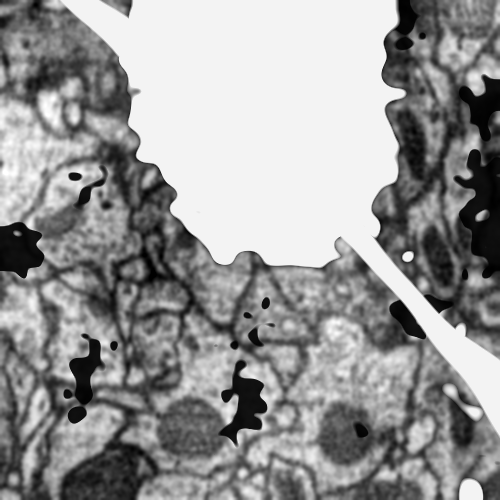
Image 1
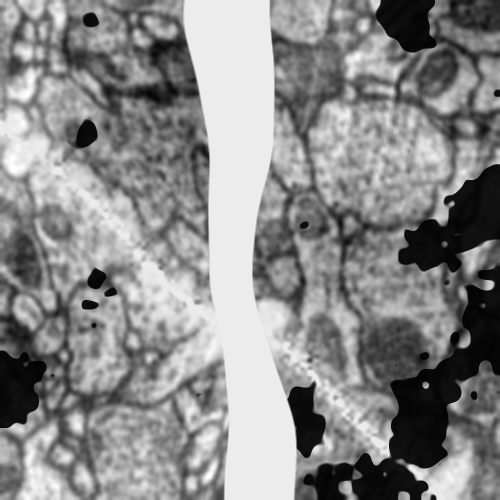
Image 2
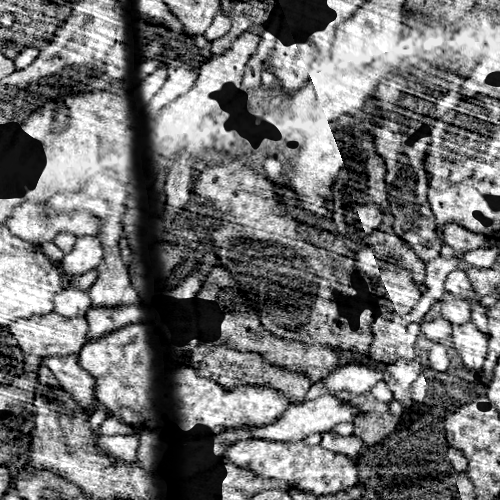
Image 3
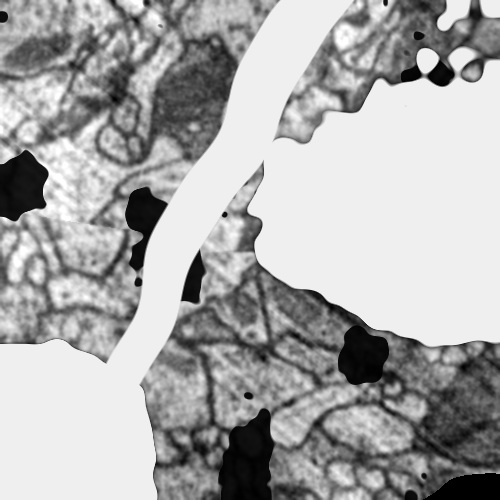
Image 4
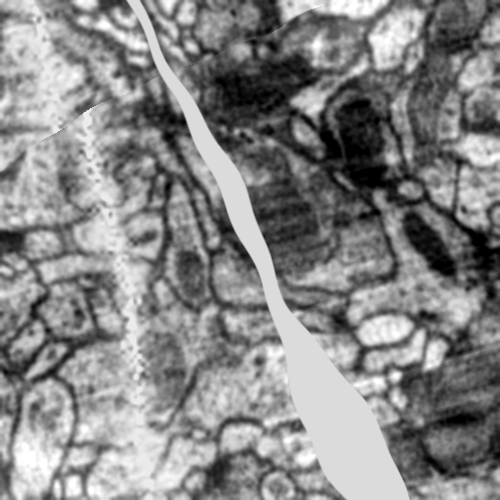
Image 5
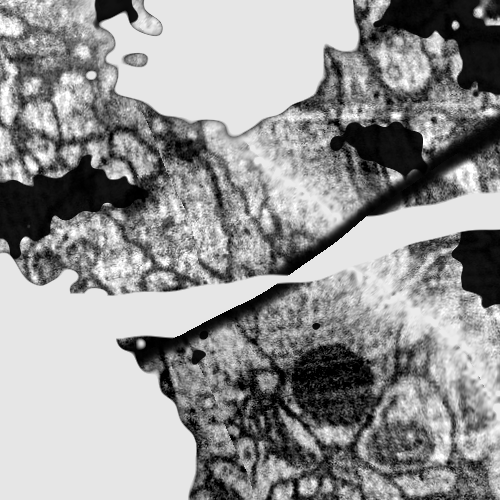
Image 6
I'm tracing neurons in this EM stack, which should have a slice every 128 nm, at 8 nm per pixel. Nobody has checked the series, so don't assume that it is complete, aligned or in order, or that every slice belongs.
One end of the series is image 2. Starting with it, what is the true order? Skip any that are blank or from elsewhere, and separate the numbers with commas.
2, 6, 1, 5, 3, 4

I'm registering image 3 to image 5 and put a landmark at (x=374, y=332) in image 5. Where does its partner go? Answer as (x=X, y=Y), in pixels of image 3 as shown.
(x=339, y=382)

